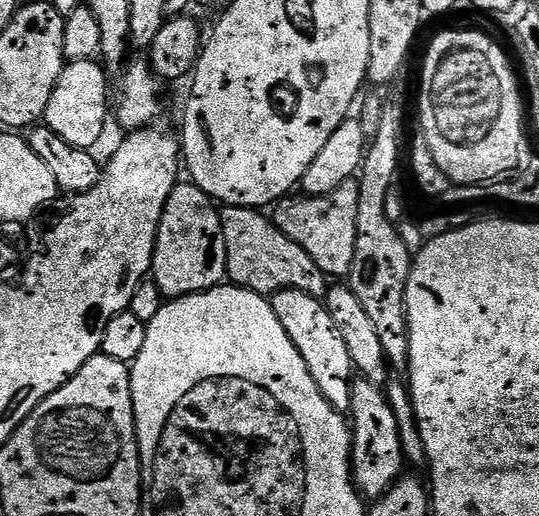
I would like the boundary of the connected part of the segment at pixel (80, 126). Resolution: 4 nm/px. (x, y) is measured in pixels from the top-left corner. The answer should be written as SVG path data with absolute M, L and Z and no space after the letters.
M74 60L65 63L64 68L60 71L58 82L54 86L54 94L50 98L50 106L46 106L44 111L43 123L58 138L70 142L70 146L75 148L95 149L95 144L104 136L104 127L110 120L110 104L108 108L108 76L99 68L96 60Z

